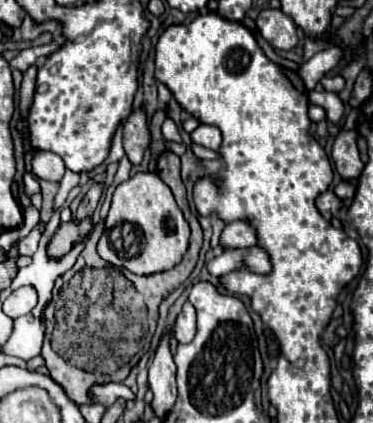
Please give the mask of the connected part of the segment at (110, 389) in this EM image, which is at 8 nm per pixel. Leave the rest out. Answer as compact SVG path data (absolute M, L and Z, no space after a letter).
M99 383L99 385L93 385L89 389L89 399L91 403L99 403L99 405L105 405L105 407L111 407L119 397L123 399L135 399L135 395L129 391L129 387L125 387L123 383Z

